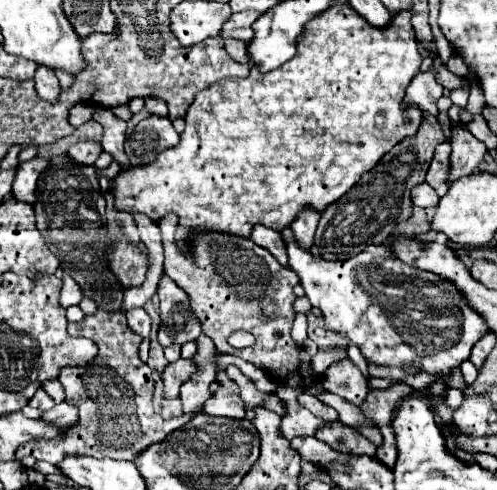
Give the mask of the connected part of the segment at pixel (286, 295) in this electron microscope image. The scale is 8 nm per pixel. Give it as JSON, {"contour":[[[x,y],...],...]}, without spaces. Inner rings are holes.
{"contour":[[[167,214],[157,226],[163,236],[165,274],[189,294],[191,308],[201,320],[203,334],[215,342],[217,352],[241,356],[243,360],[269,370],[275,380],[281,378],[285,384],[309,386],[313,382],[311,358],[305,348],[291,340],[289,334],[295,320],[293,288],[299,284],[297,274],[281,266],[269,250],[257,246],[251,238],[215,230],[199,230],[189,238],[189,254],[185,254],[175,242],[175,232],[179,228],[177,216]],[[237,330],[251,332],[255,336],[255,344],[243,350],[229,346],[227,338]]]}

